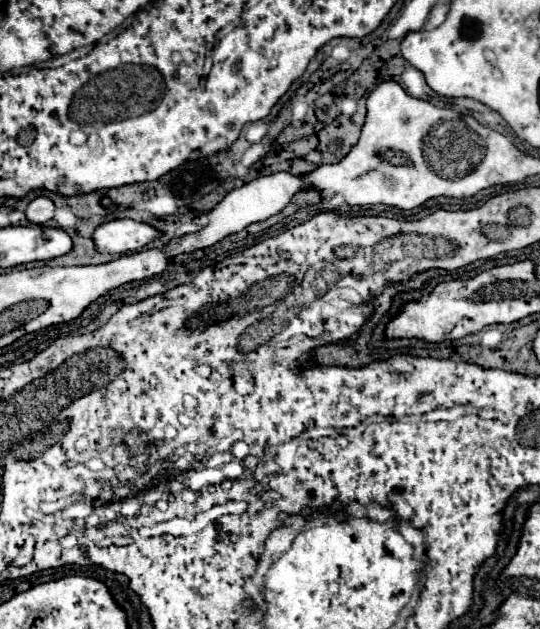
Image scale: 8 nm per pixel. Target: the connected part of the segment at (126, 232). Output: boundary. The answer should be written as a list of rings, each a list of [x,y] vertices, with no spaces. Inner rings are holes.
[[[111,220],[103,222],[93,232],[93,244],[101,254],[125,254],[137,252],[155,240],[159,232],[149,224],[135,220]]]

